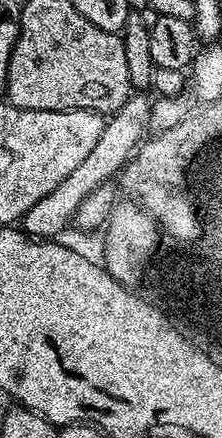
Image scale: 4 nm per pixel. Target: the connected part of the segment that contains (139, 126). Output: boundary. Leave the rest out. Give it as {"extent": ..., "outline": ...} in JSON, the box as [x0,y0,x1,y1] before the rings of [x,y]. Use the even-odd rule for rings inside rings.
{"extent":[22,97,152,240],"outline":[[[144,97],[144,107],[140,109],[138,117],[119,119],[116,114],[113,114],[105,122],[102,137],[98,139],[98,145],[94,145],[90,157],[85,157],[82,165],[78,165],[78,169],[74,169],[74,173],[70,173],[70,177],[66,177],[66,181],[62,181],[62,185],[58,185],[58,189],[54,189],[54,193],[46,193],[46,197],[42,197],[42,201],[38,201],[38,205],[34,205],[26,212],[22,220],[24,234],[30,235],[34,239],[46,240],[60,236],[64,229],[75,220],[76,211],[82,205],[82,201],[87,199],[94,189],[98,189],[99,186],[117,176],[133,156],[145,138],[144,131],[149,130],[152,104],[151,98]]]}

